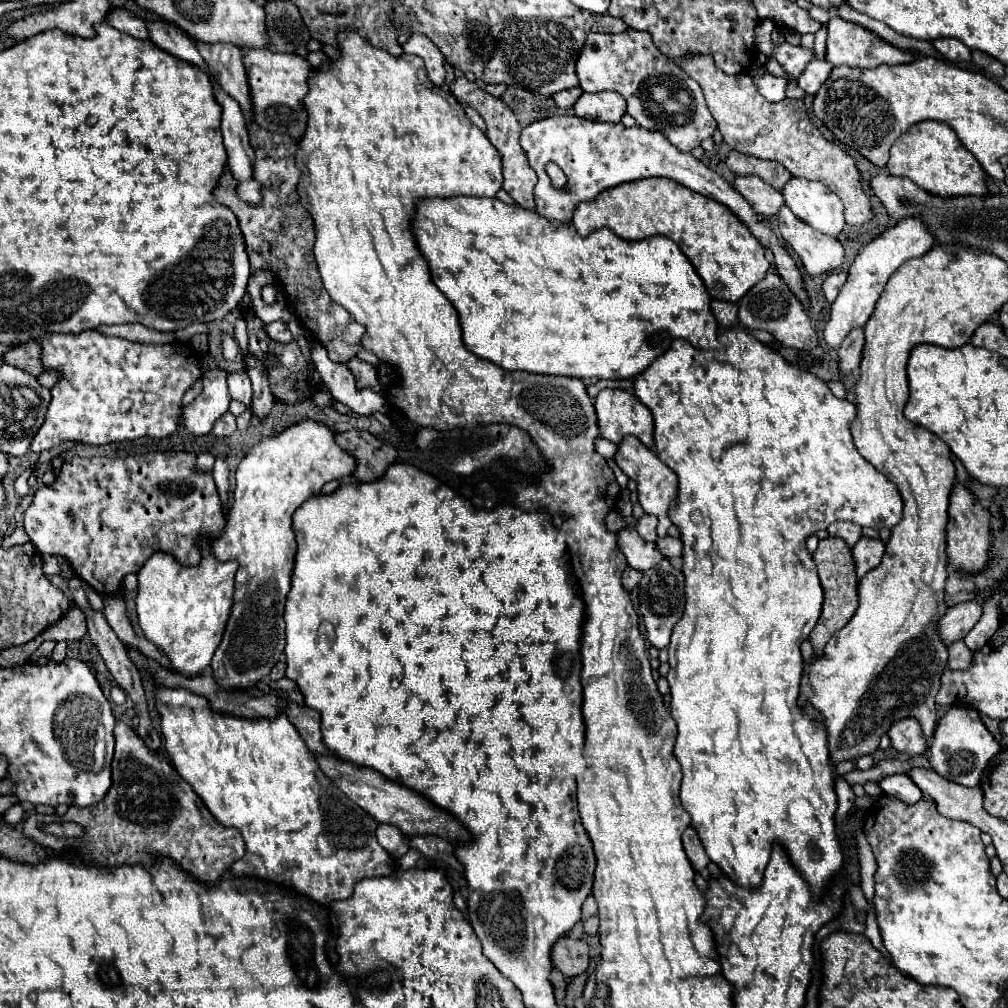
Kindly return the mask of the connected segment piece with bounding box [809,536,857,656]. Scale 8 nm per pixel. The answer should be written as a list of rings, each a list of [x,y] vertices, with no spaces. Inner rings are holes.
[[[833,536],[823,538],[817,546],[817,550],[813,552],[813,560],[815,560],[815,566],[817,566],[819,576],[821,576],[825,600],[823,600],[821,618],[815,626],[815,630],[811,632],[809,640],[813,644],[813,650],[819,656],[823,656],[825,644],[829,642],[833,632],[843,628],[845,622],[849,622],[849,618],[853,616],[853,612],[857,608],[857,576],[855,576],[855,564],[853,564],[853,558],[851,558],[851,548],[841,538],[833,538]]]

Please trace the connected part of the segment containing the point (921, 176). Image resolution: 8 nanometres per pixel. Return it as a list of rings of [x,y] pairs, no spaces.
[[[919,122],[891,146],[887,170],[893,176],[911,178],[923,190],[937,196],[985,196],[989,194],[987,174],[975,156],[963,148],[957,134],[945,122]]]

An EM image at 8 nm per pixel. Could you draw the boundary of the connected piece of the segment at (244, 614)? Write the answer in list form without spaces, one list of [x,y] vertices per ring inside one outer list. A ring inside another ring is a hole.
[[[313,420],[299,422],[273,438],[265,438],[241,460],[235,472],[235,492],[233,502],[227,508],[225,528],[217,540],[211,544],[211,552],[217,560],[237,560],[239,574],[235,578],[235,594],[233,594],[233,608],[227,620],[227,628],[219,648],[215,650],[211,668],[215,682],[225,690],[253,690],[257,682],[261,682],[271,668],[281,660],[285,648],[285,622],[283,622],[283,606],[285,596],[291,588],[291,572],[295,560],[295,536],[291,530],[291,516],[293,512],[309,498],[317,496],[321,488],[345,476],[351,476],[355,470],[355,458],[343,452],[335,440],[333,432]]]

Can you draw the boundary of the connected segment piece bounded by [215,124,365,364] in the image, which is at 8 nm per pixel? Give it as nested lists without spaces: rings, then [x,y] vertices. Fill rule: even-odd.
[[[247,124],[247,130],[249,130],[251,146],[255,148],[253,176],[263,184],[263,204],[253,208],[241,202],[235,194],[235,180],[229,174],[229,170],[225,170],[223,178],[219,180],[215,196],[221,204],[229,206],[239,218],[251,268],[255,270],[259,266],[269,266],[277,277],[276,280],[285,288],[293,310],[299,314],[301,324],[313,336],[317,336],[319,342],[323,342],[323,346],[329,352],[329,358],[341,364],[349,362],[361,350],[361,336],[365,332],[365,326],[357,324],[345,308],[335,306],[331,300],[319,300],[319,296],[323,296],[325,292],[321,288],[317,262],[313,260],[313,244],[315,244],[313,218],[309,216],[307,208],[303,208],[297,192],[297,182],[301,176],[301,170],[297,168],[295,162],[297,142],[293,142],[285,134],[265,132],[265,128],[257,128],[257,124]]]

